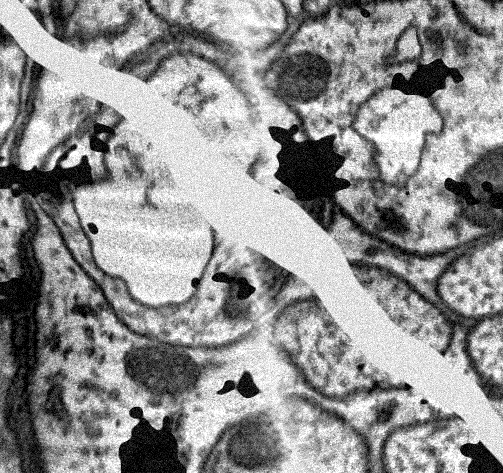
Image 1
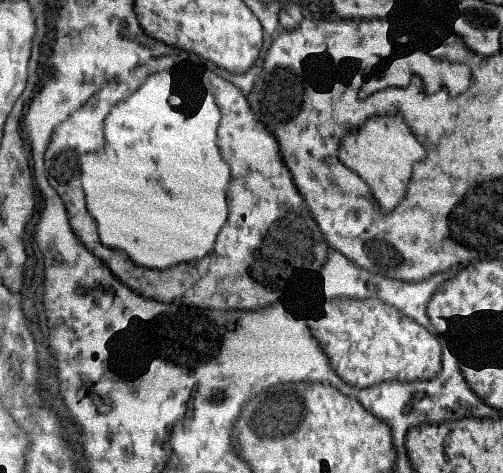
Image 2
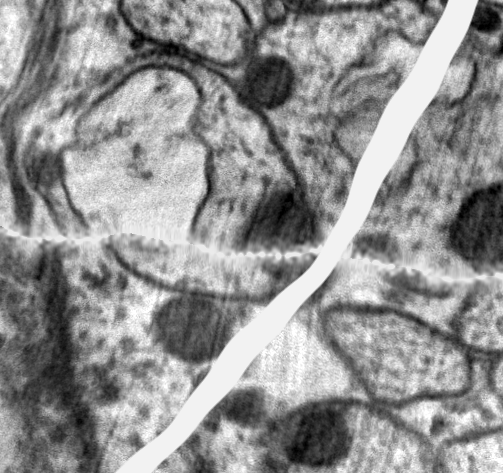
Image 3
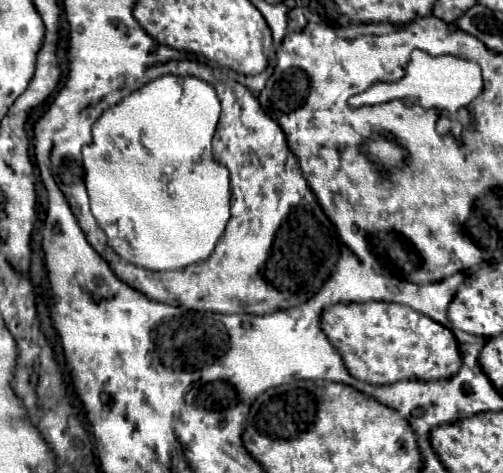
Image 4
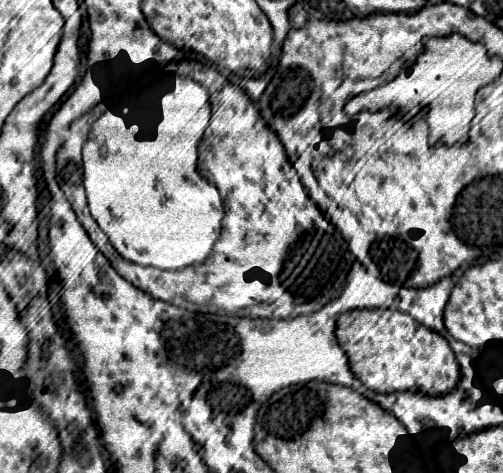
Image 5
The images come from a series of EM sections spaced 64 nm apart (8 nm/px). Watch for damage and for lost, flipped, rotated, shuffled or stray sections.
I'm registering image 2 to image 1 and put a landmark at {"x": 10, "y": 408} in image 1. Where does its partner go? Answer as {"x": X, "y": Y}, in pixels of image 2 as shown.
{"x": 36, "y": 390}

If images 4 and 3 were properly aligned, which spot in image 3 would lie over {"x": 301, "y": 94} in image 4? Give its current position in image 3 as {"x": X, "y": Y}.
{"x": 286, "y": 86}

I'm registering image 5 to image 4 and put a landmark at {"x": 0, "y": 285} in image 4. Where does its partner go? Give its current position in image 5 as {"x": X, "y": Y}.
{"x": 8, "y": 281}

